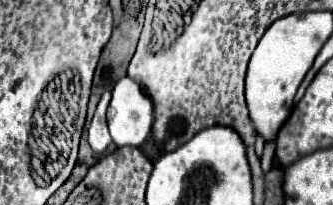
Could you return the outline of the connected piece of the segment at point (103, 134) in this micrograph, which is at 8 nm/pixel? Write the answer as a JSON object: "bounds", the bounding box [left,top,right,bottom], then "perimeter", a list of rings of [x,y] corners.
{"bounds":[88,92,112,154],"perimeter":[[[104,92],[100,102],[98,102],[98,108],[96,108],[96,114],[92,118],[92,124],[88,128],[88,142],[90,142],[92,150],[98,152],[98,154],[104,152],[108,148],[108,144],[112,142],[108,126],[106,126],[106,108],[108,108],[108,102],[110,102],[110,92]]]}

